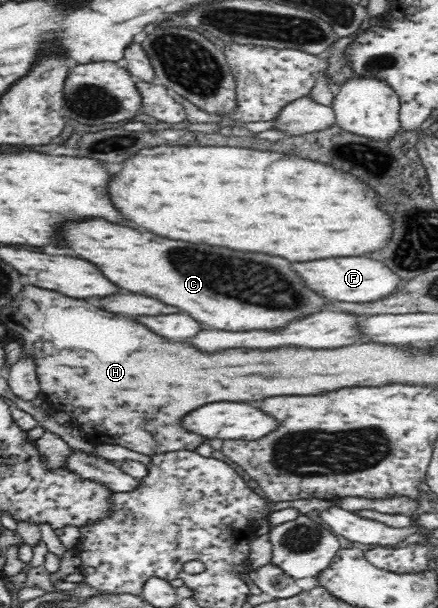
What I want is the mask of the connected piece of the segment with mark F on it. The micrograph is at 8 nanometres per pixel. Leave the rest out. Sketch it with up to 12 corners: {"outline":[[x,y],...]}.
{"outline":[[366,257],[290,263],[304,285],[336,301],[378,301],[400,277]]}

